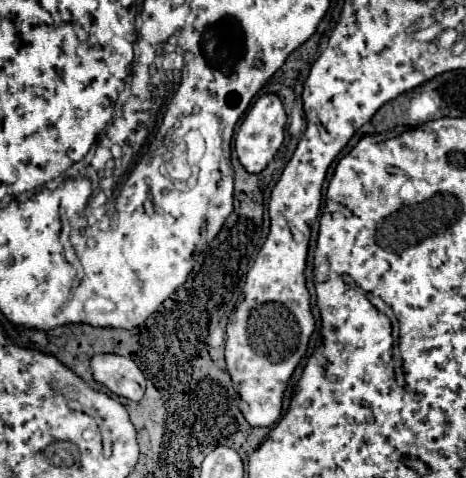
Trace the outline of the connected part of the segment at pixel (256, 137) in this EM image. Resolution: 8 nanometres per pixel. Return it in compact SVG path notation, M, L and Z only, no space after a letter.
M263 95L249 109L249 113L245 115L245 119L239 127L239 133L235 135L235 151L237 151L239 163L249 173L261 173L265 169L265 165L275 157L275 153L281 147L283 137L285 137L285 123L287 123L287 115L285 115L285 109L277 95Z

